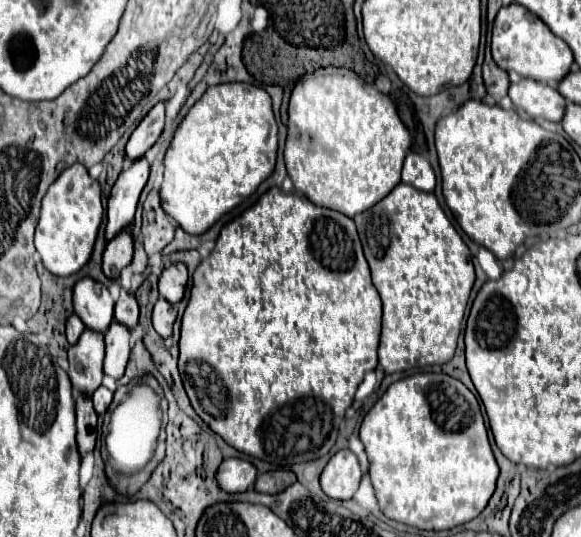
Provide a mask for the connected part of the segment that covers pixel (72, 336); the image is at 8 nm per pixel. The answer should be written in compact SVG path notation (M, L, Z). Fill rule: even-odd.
M72 314L72 316L68 318L68 322L66 322L66 336L68 336L68 342L74 346L74 344L78 342L78 336L80 336L84 330L86 330L84 322L82 322L76 314Z

